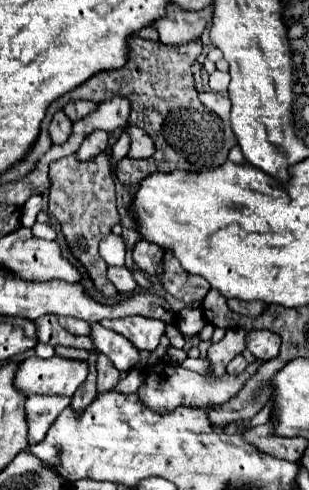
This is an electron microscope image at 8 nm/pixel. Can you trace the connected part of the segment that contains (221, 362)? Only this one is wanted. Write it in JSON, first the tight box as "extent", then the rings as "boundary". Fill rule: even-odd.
{"extent":[207,327,247,377],"boundary":[[[241,327],[229,329],[219,343],[213,343],[213,345],[209,347],[207,357],[211,359],[211,367],[213,367],[213,375],[215,375],[215,377],[225,375],[227,363],[229,363],[235,355],[239,355],[239,353],[245,351],[245,345],[247,345],[247,343],[245,343],[245,337],[247,337],[247,329],[241,329]]]}

